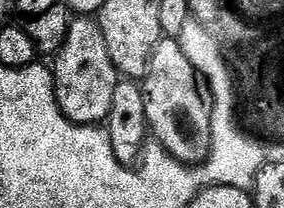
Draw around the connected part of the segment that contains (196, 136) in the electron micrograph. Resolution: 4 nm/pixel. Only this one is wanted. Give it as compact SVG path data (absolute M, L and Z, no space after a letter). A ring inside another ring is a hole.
M164 37L155 45L151 63L147 69L147 77L142 79L143 95L145 96L145 116L154 141L164 146L178 162L185 166L198 166L205 162L211 154L211 108L208 99L199 91L201 78L196 74L193 64L182 52L178 38Z

